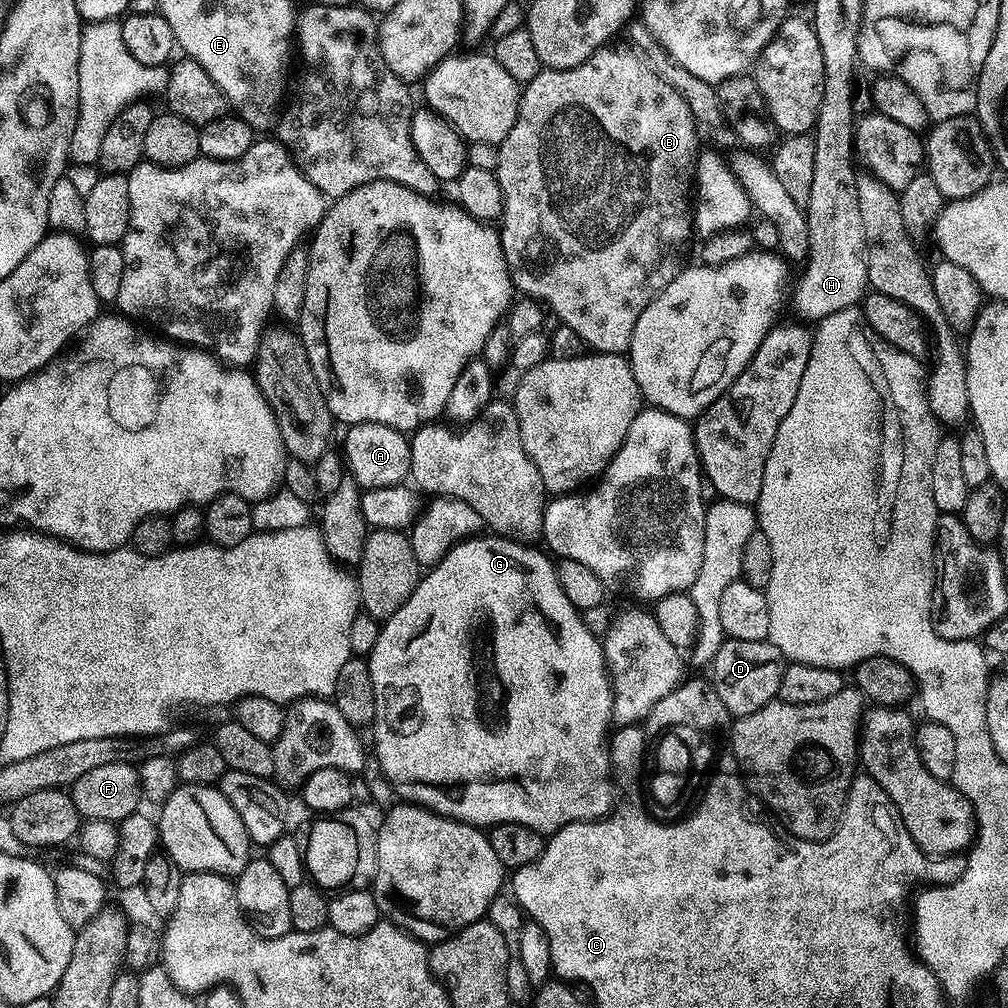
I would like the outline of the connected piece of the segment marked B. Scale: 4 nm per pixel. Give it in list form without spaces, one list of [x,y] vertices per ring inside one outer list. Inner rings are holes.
[[[612,47],[598,49],[590,59],[573,68],[544,68],[533,80],[523,85],[518,118],[514,126],[510,126],[508,137],[498,146],[500,153],[495,174],[498,186],[502,186],[504,199],[504,215],[498,224],[500,245],[508,263],[508,270],[512,273],[513,289],[521,297],[539,302],[549,313],[552,311],[559,323],[570,326],[570,330],[578,334],[581,342],[592,347],[589,349],[593,353],[624,354],[632,341],[634,326],[638,318],[642,318],[642,310],[650,306],[652,299],[663,288],[674,282],[685,263],[684,243],[694,236],[694,216],[690,211],[689,192],[694,184],[696,157],[701,145],[699,146],[700,140],[696,137],[696,119],[690,114],[690,106],[682,102],[682,94],[678,94],[678,90],[674,90],[670,82],[663,80],[643,56],[627,47]]]

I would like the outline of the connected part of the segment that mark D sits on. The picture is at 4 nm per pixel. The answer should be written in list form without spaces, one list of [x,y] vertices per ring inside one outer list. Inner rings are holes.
[[[725,639],[710,665],[710,679],[714,690],[718,690],[718,698],[722,698],[722,706],[726,706],[729,717],[754,714],[754,710],[762,710],[762,706],[777,699],[785,663],[784,655],[769,639],[758,642]]]

